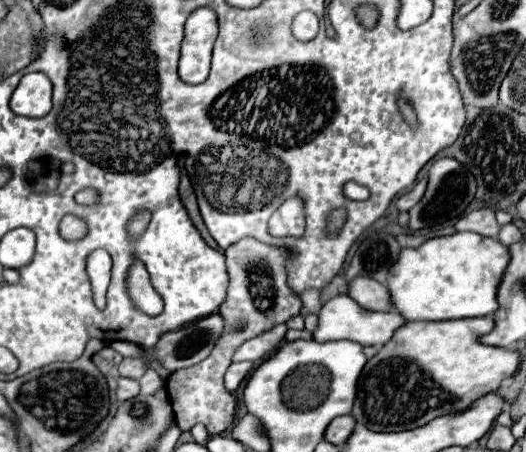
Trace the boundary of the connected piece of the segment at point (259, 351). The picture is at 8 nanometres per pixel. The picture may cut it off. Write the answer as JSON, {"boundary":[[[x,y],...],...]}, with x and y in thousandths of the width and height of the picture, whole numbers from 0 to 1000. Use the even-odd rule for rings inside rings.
{"boundary":[[[525,719],[521,728],[513,728],[510,737],[498,737],[475,754],[468,754],[464,763],[456,763],[456,772],[445,781],[445,799],[498,799],[506,790],[513,790],[532,759],[540,754],[548,723],[544,719]]]}

